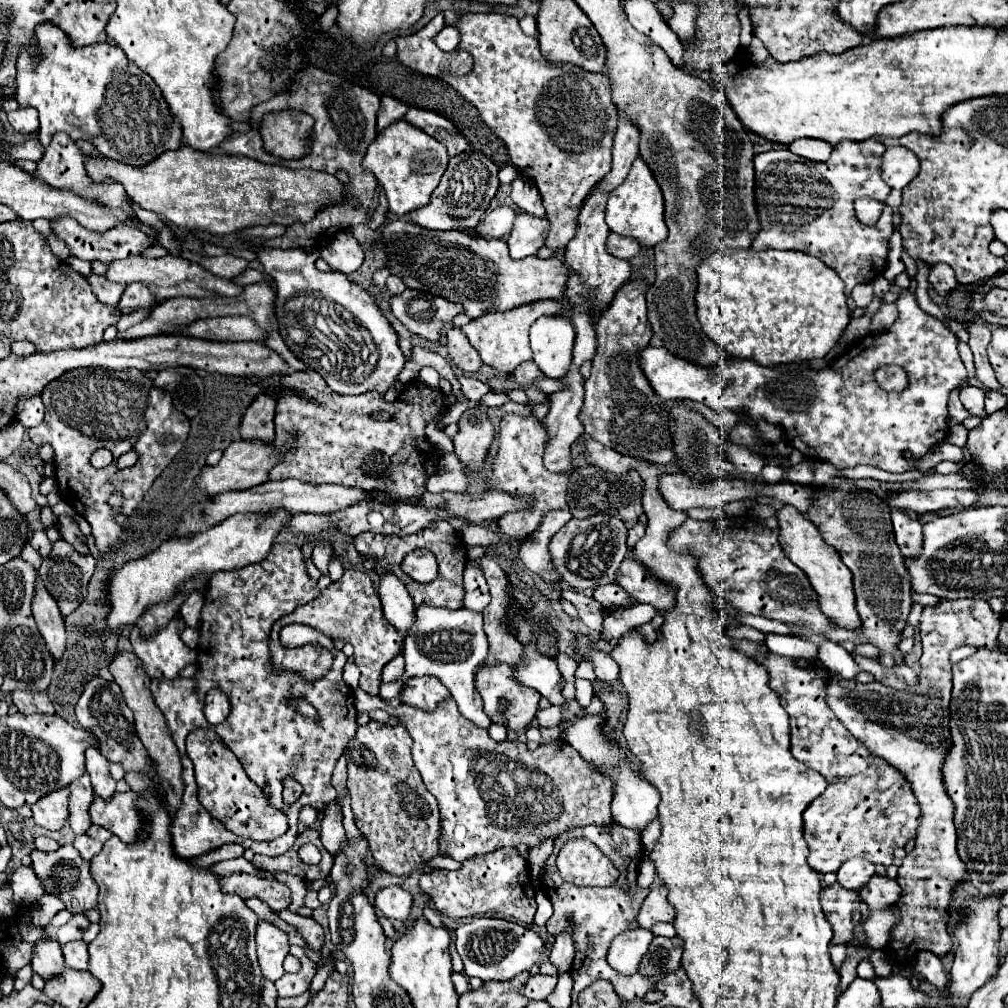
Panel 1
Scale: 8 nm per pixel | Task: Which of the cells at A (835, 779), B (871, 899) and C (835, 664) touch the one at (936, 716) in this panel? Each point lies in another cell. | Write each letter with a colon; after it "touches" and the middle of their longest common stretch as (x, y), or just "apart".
A: touches (876, 755)
B: touches (900, 890)
C: touches (839, 675)

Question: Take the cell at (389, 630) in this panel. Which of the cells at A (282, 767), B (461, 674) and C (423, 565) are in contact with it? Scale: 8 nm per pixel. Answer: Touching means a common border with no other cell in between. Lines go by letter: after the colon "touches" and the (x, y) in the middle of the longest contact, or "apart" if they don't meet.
A: touches (269, 641)
B: touches (402, 644)
C: apart

